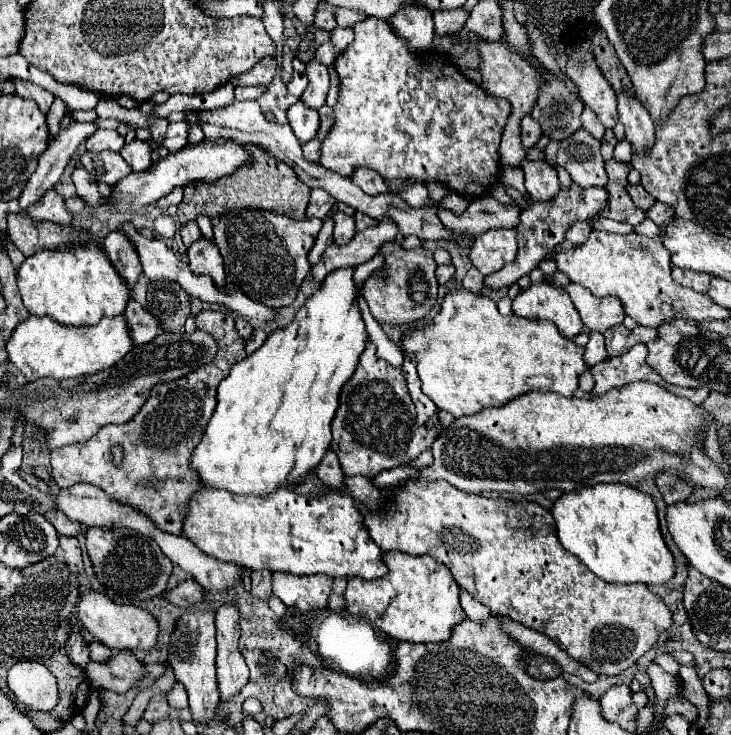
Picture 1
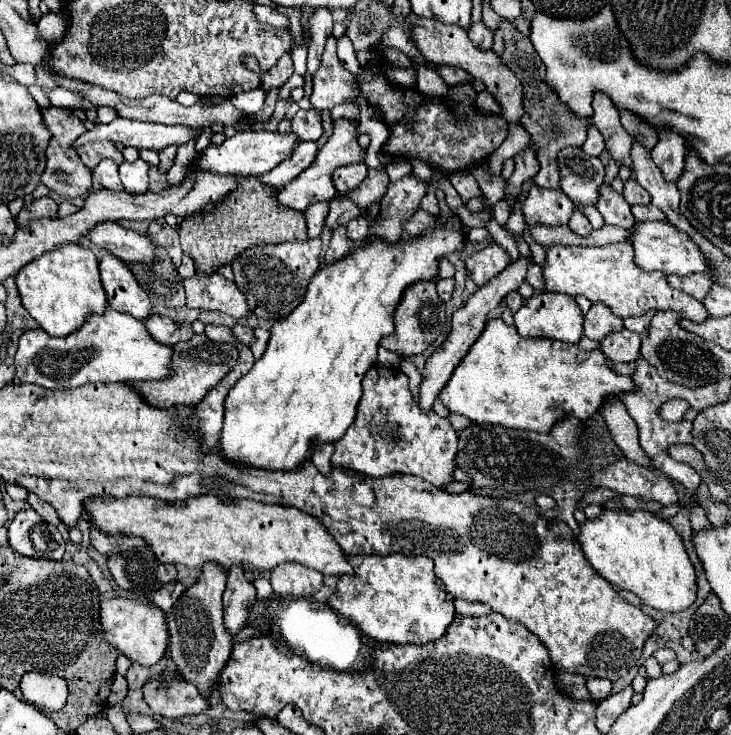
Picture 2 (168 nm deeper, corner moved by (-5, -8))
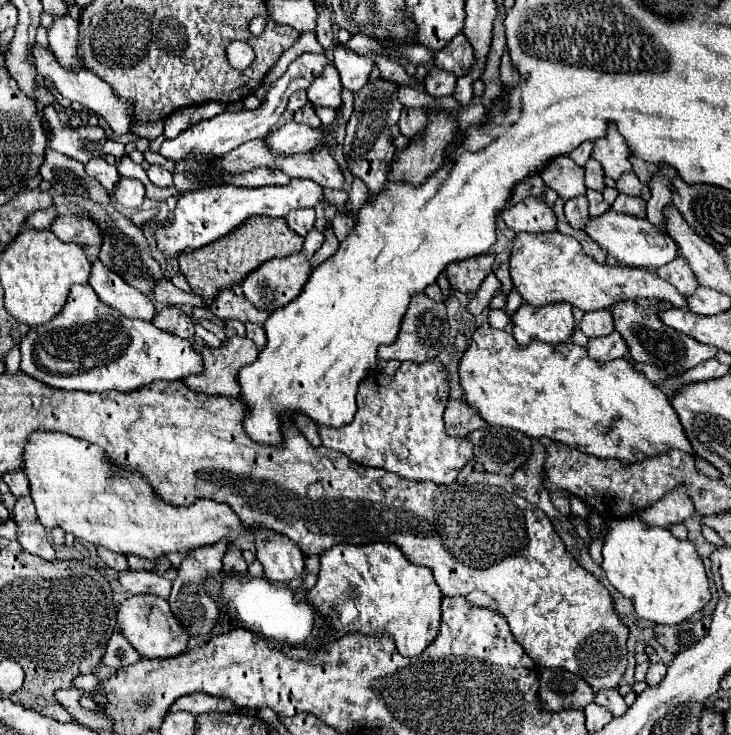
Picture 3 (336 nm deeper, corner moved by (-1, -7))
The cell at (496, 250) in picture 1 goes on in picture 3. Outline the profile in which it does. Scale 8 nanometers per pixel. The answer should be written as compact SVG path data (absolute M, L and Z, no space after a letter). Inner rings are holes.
M484 253L480 257L470 257L466 261L450 263L446 269L446 275L452 289L458 289L462 293L476 291L484 281L484 277L492 273L494 259L496 259L494 253Z

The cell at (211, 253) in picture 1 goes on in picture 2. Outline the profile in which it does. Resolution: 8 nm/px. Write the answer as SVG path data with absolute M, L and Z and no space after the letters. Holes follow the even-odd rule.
M220 274L208 278L194 276L184 280L186 290L186 308L194 310L218 310L234 318L246 318L250 308L246 296L236 288L234 282L226 280Z

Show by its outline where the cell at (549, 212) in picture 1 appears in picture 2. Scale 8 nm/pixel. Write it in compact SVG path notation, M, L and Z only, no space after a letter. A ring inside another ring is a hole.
M520 258L516 264L510 264L504 272L500 272L500 276L492 278L488 284L484 284L482 288L478 288L478 290L470 296L470 300L468 300L460 310L454 312L454 316L452 316L452 332L450 332L448 340L446 340L446 342L430 356L430 360L426 362L424 382L420 384L420 408L422 408L422 410L432 408L436 396L438 396L440 390L448 384L454 368L456 368L456 366L460 364L460 360L468 354L470 346L478 340L478 336L482 334L482 330L484 330L484 326L486 326L486 316L488 316L488 312L494 310L508 292L516 290L516 288L524 282L524 278L526 278L526 266L528 266L528 262L526 262L524 258Z

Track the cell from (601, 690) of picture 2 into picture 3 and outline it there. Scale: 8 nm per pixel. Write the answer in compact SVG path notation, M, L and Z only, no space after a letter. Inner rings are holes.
M600 689L600 691L596 691L594 701L598 705L604 705L606 709L610 709L614 713L614 717L622 715L628 709L628 705L624 703L624 697L618 693L618 689Z

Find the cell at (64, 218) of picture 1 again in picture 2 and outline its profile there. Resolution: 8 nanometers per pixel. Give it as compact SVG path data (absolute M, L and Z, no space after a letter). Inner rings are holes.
M44 196L34 200L32 204L26 204L22 212L16 216L16 224L24 226L32 218L56 218L56 212L58 212L58 204L52 198Z

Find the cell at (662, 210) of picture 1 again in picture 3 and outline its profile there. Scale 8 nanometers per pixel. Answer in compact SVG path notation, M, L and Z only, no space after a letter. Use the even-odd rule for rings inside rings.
M618 195L618 199L612 203L612 209L616 213L632 215L632 217L646 217L646 201L640 197L630 197L630 195Z

